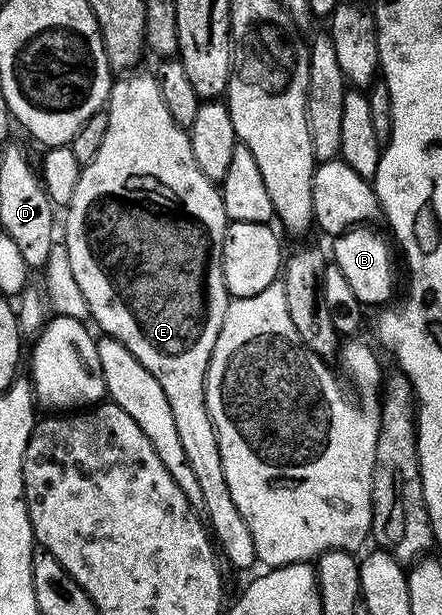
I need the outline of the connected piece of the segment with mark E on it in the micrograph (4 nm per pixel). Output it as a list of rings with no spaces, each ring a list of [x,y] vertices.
[[[131,71],[120,76],[123,78],[120,81],[118,78],[112,84],[111,94],[107,96],[105,112],[109,119],[109,127],[105,127],[105,139],[101,143],[97,155],[93,155],[91,162],[80,168],[77,188],[73,191],[73,199],[65,207],[65,213],[67,213],[67,242],[65,242],[67,262],[69,263],[69,271],[73,271],[73,279],[77,279],[77,287],[81,287],[81,295],[85,295],[85,303],[89,303],[90,320],[96,321],[103,328],[102,332],[106,336],[117,339],[125,347],[129,347],[129,351],[133,351],[133,359],[137,359],[137,363],[141,363],[141,367],[145,367],[145,371],[149,371],[149,375],[153,375],[153,379],[157,379],[157,383],[161,383],[162,389],[165,390],[165,399],[169,399],[169,407],[173,407],[173,419],[179,438],[181,438],[185,456],[189,458],[189,467],[193,467],[197,483],[201,486],[202,512],[205,514],[205,521],[209,526],[214,544],[226,564],[228,561],[235,569],[247,569],[257,561],[253,535],[250,534],[245,519],[241,519],[241,511],[237,511],[237,503],[233,503],[233,495],[229,495],[229,483],[225,483],[225,467],[221,467],[221,451],[217,443],[213,419],[207,410],[207,368],[211,362],[213,347],[217,343],[217,335],[221,335],[221,327],[229,300],[223,274],[223,240],[229,218],[225,211],[220,186],[209,180],[205,171],[201,171],[201,167],[197,167],[197,159],[193,159],[188,130],[177,124],[173,115],[169,115],[169,111],[165,108],[165,99],[161,99],[161,87],[157,87],[154,76],[150,72],[139,72]]]

